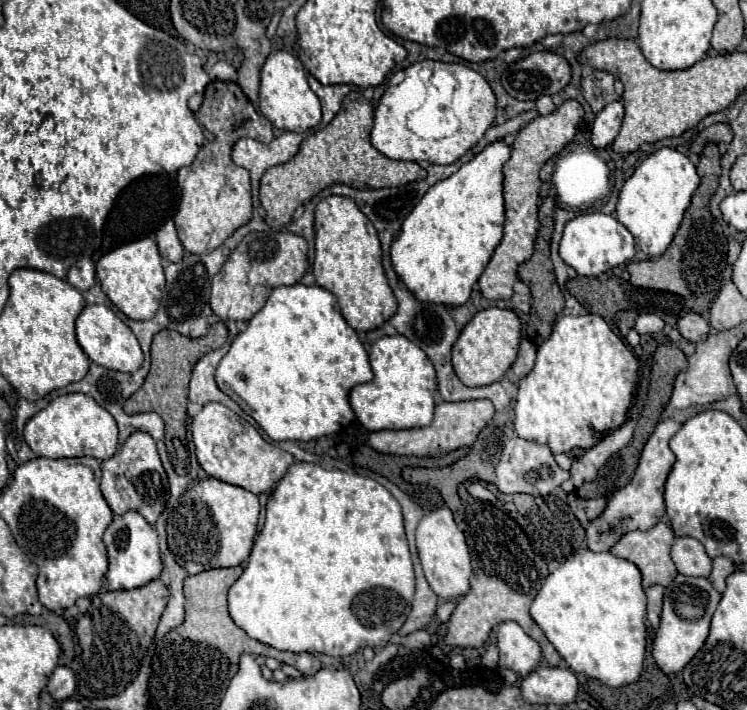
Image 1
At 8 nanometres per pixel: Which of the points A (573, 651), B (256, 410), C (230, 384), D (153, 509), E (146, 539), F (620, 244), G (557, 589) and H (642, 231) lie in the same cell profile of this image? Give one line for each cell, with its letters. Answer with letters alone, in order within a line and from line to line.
A G
B C
D
E
F
H

